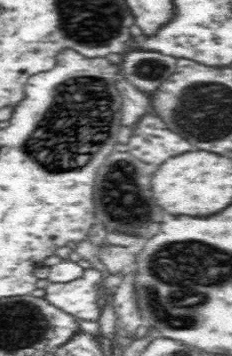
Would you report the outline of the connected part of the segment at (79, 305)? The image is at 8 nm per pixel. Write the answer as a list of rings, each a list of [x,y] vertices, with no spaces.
[[[87,268],[83,277],[68,283],[45,282],[43,299],[78,320],[97,321],[99,307],[95,306],[95,290],[100,290],[101,272]]]

